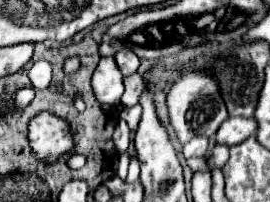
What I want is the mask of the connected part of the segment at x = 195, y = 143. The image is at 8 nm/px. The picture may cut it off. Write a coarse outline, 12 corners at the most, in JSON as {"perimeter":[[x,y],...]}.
{"perimeter":[[194,137],[184,145],[184,157],[204,157],[208,137]]}

